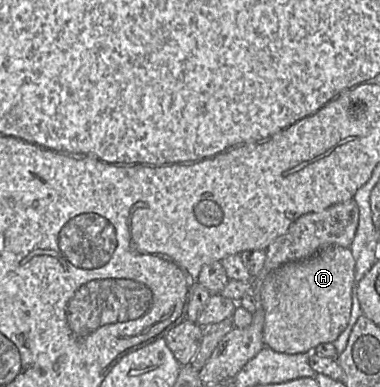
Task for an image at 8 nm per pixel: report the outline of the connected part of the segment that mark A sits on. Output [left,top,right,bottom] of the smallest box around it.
[260,247,355,353]

